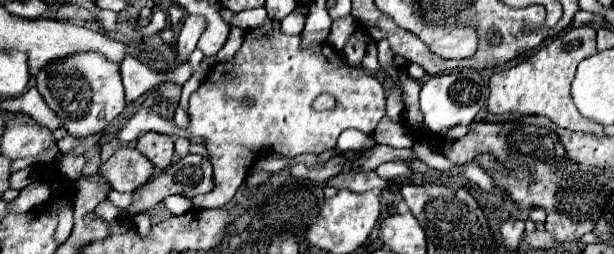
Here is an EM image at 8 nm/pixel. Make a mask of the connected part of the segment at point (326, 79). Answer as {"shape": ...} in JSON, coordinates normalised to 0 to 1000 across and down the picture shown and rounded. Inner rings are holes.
{"shape":[[[436,71],[427,102],[407,118],[397,142],[391,205],[378,236],[349,252],[336,323],[309,378],[306,512],[290,504],[274,465],[257,465],[257,449],[228,425],[189,543],[199,567],[212,567],[238,520],[300,535],[306,551],[313,535],[329,543],[349,661],[352,740],[339,764],[319,772],[313,803],[319,819],[362,819],[378,787],[384,740],[391,740],[397,717],[397,661],[404,661],[423,606],[524,606],[547,575],[547,551],[564,504],[606,528],[625,449],[625,346],[606,291],[590,268],[567,260],[557,220],[531,165],[492,189],[485,142],[463,142],[456,126],[456,87]],[[394,213],[414,220],[414,244],[423,252],[427,331],[394,331]],[[524,362],[534,362],[547,386],[549,413],[541,433],[520,441],[508,425],[511,386]]]}

